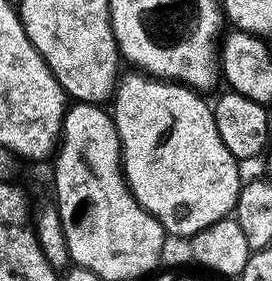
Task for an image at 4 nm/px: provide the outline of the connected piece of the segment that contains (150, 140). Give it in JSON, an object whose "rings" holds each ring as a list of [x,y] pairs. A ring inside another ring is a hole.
{"rings":[[[128,72],[119,79],[114,91],[114,121],[120,137],[120,149],[124,160],[124,176],[128,180],[128,189],[132,191],[143,210],[150,210],[160,222],[167,223],[180,238],[191,240],[200,231],[213,226],[226,218],[233,217],[240,199],[241,163],[222,144],[218,134],[216,116],[210,102],[203,93],[191,86],[181,86],[179,82],[150,80],[143,72]]]}

